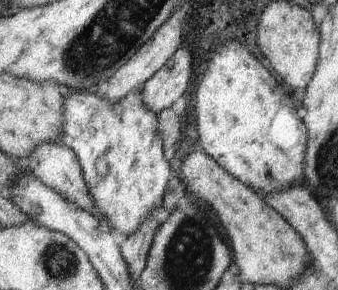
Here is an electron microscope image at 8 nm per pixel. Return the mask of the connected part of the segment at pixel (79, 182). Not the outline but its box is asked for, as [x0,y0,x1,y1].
[25,141,104,218]

